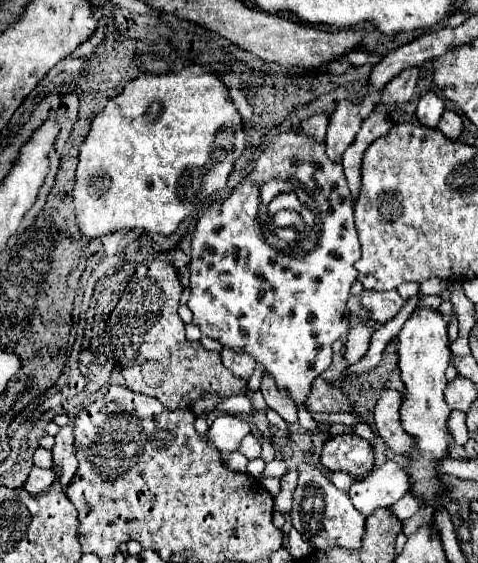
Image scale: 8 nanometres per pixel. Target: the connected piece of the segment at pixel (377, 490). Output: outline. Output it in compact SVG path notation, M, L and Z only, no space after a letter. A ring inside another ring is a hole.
M388 460L378 470L368 472L360 482L354 482L348 494L356 510L368 516L378 508L390 508L396 504L408 488L408 474L396 462Z

